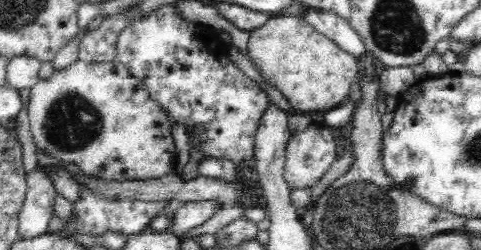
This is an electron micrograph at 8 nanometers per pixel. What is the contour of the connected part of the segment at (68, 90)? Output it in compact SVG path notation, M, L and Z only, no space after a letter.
M75 61L71 63L69 67L63 69L63 71L53 72L53 75L49 81L39 80L35 87L30 90L31 99L29 99L29 117L30 117L30 130L33 136L33 141L37 148L43 151L46 155L49 155L55 159L58 159L61 163L74 163L79 168L79 171L89 176L99 177L106 181L145 181L156 180L169 173L175 173L176 167L176 143L172 136L172 123L169 122L167 115L159 104L155 100L151 99L151 94L143 82L133 78L131 73L127 70L127 67L119 61L111 61L107 63L85 63L83 61Z

